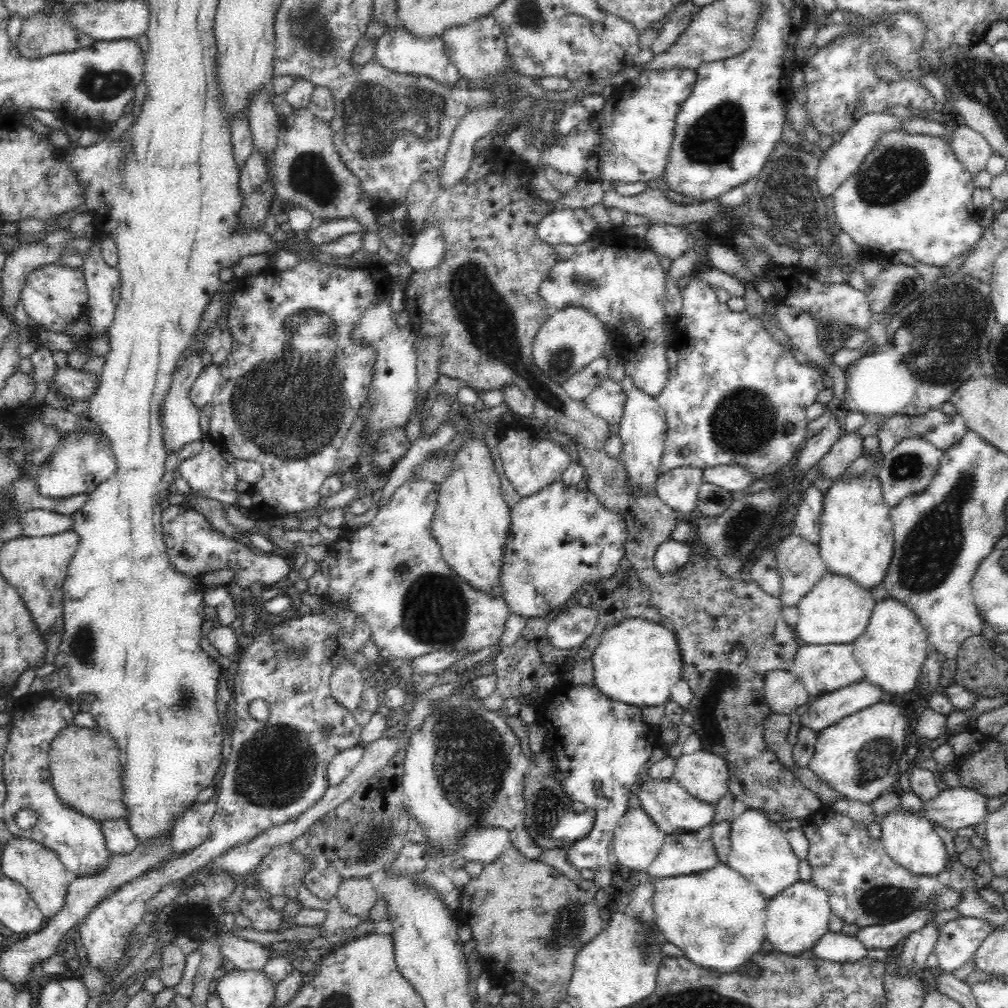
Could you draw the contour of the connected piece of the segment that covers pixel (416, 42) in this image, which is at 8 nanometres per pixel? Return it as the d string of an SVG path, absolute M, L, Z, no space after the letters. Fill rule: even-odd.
M402 26L384 33L381 38L376 40L374 59L374 62L386 70L413 78L428 78L441 86L451 88L451 90L458 86L461 78L457 69L447 58L445 44L441 38L430 38L430 40L413 38Z

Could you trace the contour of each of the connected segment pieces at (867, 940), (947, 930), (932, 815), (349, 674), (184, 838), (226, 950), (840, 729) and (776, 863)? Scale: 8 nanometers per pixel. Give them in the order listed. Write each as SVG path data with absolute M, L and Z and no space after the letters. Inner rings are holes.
M922 907L896 922L861 928L855 936L866 950L881 948L889 952L890 949L898 947L909 934L930 922L933 916L934 912L930 911L930 907Z
M958 917L954 923L945 924L934 948L938 970L952 973L970 962L981 942L994 931L978 918Z
M964 786L948 787L932 802L926 802L916 813L956 832L960 828L985 822L989 799L977 790Z
M344 662L332 673L329 687L332 703L353 713L358 708L365 689L365 673L358 671L353 664Z
M217 795L208 804L194 804L173 826L173 852L185 854L200 846L209 835L209 826L216 812Z
M228 932L220 934L219 942L221 953L233 962L235 969L263 972L269 959L267 947L231 936Z
M886 702L848 714L819 732L809 768L846 799L869 804L890 790L898 778L898 762L908 750L906 723L900 708Z
M746 809L732 818L729 823L731 851L728 856L728 865L756 885L765 899L776 896L784 888L799 881L799 860L790 848L780 824L754 809Z

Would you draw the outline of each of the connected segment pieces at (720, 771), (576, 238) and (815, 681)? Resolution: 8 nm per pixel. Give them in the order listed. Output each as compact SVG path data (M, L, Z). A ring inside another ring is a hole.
M698 751L676 759L673 777L692 797L715 807L726 796L729 768L719 755Z
M554 209L536 224L536 237L550 246L579 245L596 233L585 209Z
M852 643L836 645L800 644L790 672L800 679L800 682L805 686L805 689L809 692L809 696L812 699L838 690L842 686L848 686L854 682L858 682L860 678L865 678L863 668L855 660Z

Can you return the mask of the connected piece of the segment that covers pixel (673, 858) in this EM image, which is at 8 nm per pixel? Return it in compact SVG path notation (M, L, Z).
M711 826L696 831L669 834L657 857L647 868L650 876L682 876L710 870L718 863L711 839Z

